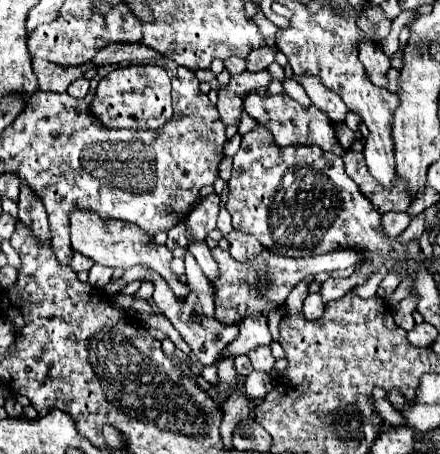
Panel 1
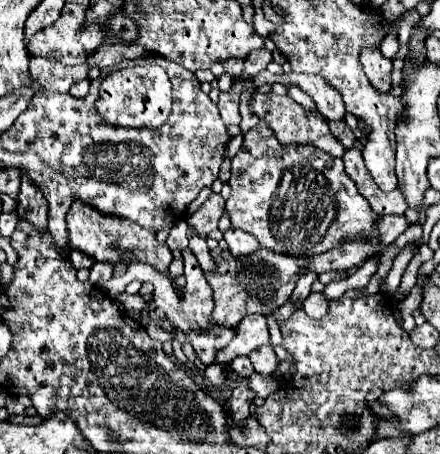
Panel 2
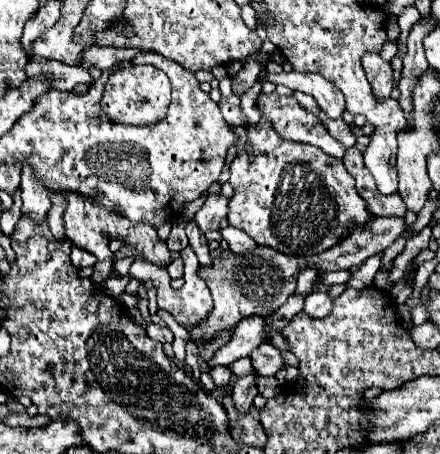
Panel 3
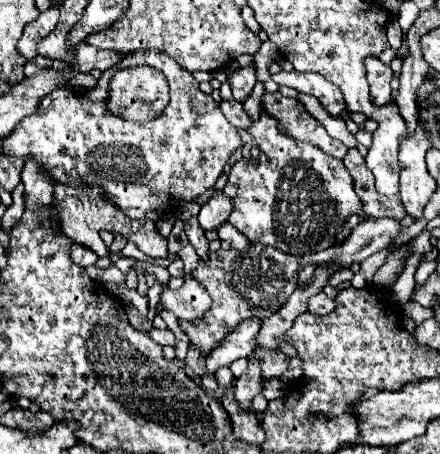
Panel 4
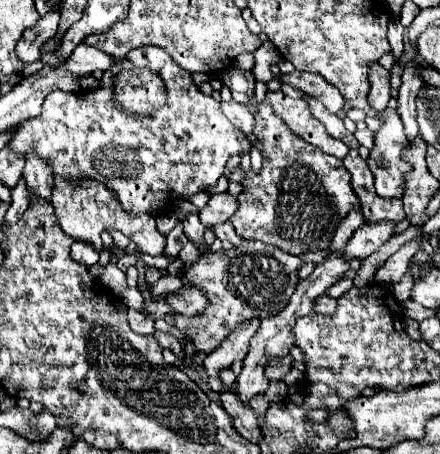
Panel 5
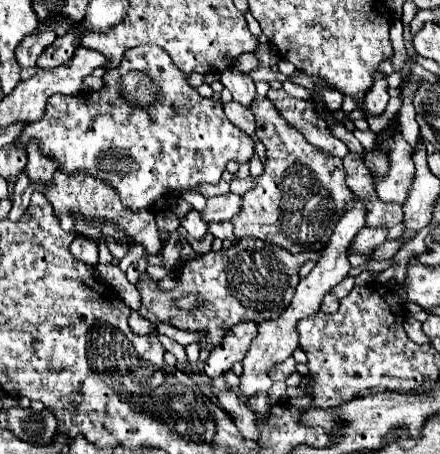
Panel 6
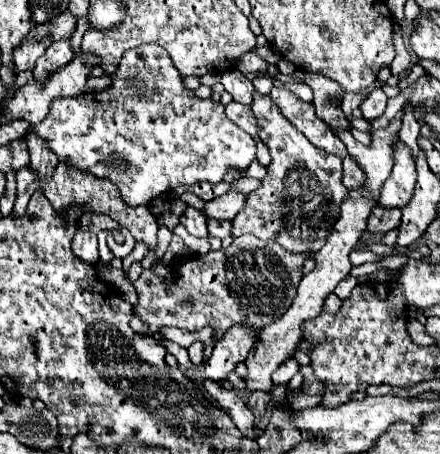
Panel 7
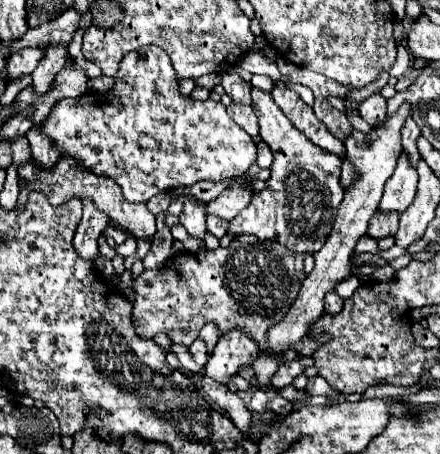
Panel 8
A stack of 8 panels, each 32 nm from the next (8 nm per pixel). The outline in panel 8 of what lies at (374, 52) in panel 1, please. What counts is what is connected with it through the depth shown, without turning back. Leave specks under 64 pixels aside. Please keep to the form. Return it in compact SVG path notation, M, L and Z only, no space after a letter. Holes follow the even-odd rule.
M376 92L376 94L372 94L370 98L366 98L360 104L358 112L374 128L374 126L378 126L386 118L386 98L380 92Z

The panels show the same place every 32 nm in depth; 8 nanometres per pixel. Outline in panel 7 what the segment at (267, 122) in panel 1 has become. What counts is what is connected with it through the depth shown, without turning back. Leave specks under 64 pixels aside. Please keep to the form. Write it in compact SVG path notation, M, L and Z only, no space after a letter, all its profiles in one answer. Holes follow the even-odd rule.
M272 88L270 98L272 98L272 102L276 102L282 116L286 116L286 120L292 126L296 126L314 146L318 146L334 156L340 156L340 158L348 156L348 150L344 148L342 140L338 136L334 136L334 132L328 128L328 124L314 114L312 104L302 102L300 98L296 98L294 94L290 94L284 88Z

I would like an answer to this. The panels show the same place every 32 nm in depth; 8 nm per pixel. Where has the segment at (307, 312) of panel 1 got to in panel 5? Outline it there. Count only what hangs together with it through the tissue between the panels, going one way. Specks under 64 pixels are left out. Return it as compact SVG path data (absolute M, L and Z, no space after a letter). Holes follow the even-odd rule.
M326 294L324 296L318 296L316 298L316 304L312 304L312 310L318 312L318 314L332 314L336 310L336 300L334 298L328 298Z

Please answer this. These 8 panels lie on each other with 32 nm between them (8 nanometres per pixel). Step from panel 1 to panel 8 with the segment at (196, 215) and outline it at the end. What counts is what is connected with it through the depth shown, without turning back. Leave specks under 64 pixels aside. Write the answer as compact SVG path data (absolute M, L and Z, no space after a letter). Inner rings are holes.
M232 184L216 200L206 204L206 212L212 214L212 216L220 216L224 220L232 220L242 208L248 206L250 196L252 196L252 192L244 192L242 186Z

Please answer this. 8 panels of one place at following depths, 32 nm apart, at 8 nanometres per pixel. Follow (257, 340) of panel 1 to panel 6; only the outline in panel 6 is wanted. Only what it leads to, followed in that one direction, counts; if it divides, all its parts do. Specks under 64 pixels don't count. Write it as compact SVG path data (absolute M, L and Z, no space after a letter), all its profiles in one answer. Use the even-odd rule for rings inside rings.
M236 324L236 328L224 336L224 340L210 352L208 360L204 362L204 372L208 378L222 376L234 366L234 362L240 362L246 356L250 342L256 336L256 328L258 324Z

